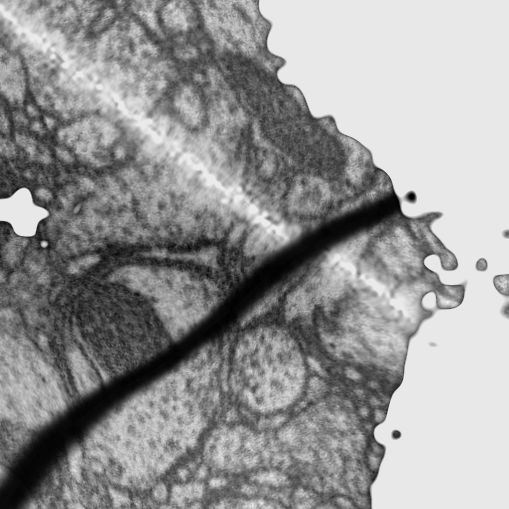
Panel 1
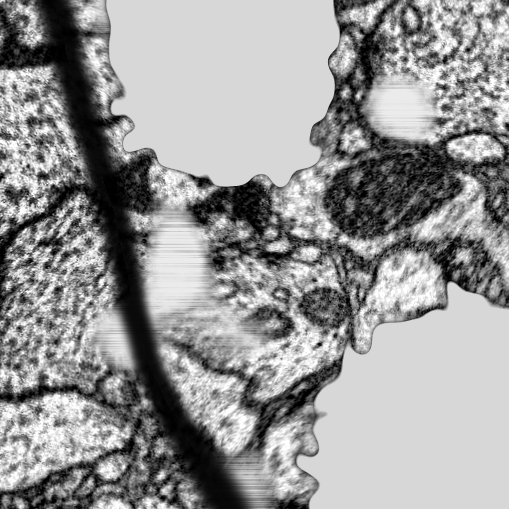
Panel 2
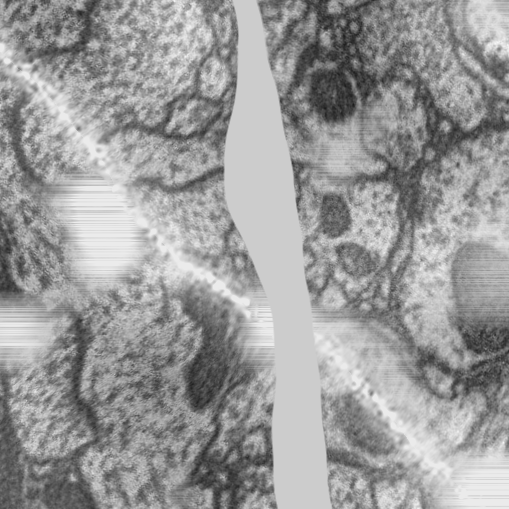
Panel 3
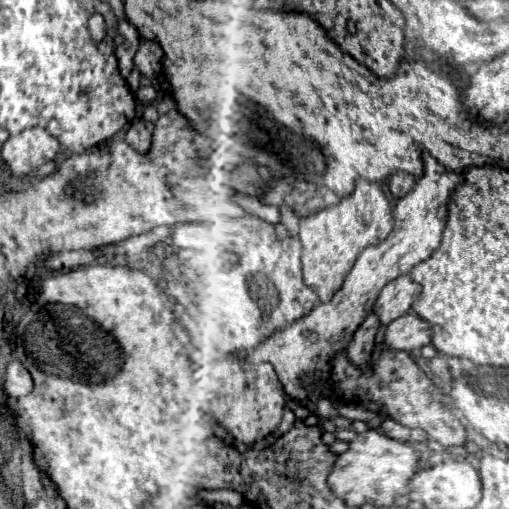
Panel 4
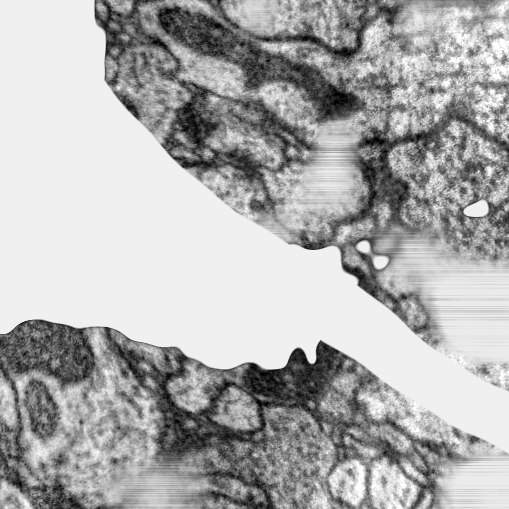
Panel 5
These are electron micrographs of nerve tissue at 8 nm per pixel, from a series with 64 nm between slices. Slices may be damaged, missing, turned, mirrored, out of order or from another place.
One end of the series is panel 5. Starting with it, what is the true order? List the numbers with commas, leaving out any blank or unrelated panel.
5, 2, 3, 4, 1

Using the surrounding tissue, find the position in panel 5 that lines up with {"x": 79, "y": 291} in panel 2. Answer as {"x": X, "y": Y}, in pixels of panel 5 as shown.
{"x": 445, "y": 218}

